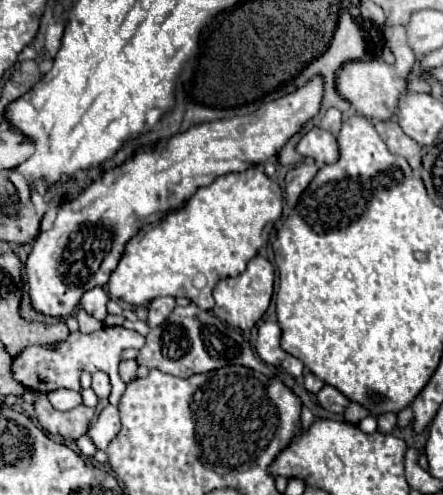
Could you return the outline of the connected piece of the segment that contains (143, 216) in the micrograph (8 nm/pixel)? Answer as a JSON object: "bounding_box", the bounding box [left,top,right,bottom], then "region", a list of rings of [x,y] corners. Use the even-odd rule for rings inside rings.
{"bounding_box":[26,75,324,317],"region":[[[314,75],[314,79],[306,81],[296,91],[282,95],[270,103],[264,103],[258,111],[230,117],[230,119],[216,119],[206,121],[190,127],[184,133],[176,133],[166,141],[166,147],[152,149],[152,151],[138,151],[122,165],[106,171],[102,179],[88,185],[76,197],[64,201],[58,209],[58,217],[48,231],[42,231],[34,239],[32,253],[26,261],[26,277],[28,277],[28,293],[36,311],[54,317],[66,317],[70,311],[80,303],[80,297],[94,287],[102,287],[108,283],[112,271],[116,269],[118,261],[124,255],[126,243],[142,229],[146,223],[158,223],[166,213],[180,209],[198,187],[210,185],[216,177],[240,171],[240,165],[260,165],[266,163],[270,157],[278,155],[278,151],[286,145],[286,141],[296,135],[308,121],[312,121],[322,105],[324,97],[324,77]]]}

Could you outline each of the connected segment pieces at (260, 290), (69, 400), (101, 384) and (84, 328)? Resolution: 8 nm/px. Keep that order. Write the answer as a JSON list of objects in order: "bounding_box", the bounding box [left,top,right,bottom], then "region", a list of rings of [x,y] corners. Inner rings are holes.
[{"bounding_box":[214,255,274,331],"region":[[[256,255],[246,271],[234,279],[222,279],[218,281],[216,289],[214,289],[214,315],[218,315],[220,319],[228,321],[230,325],[246,331],[252,329],[256,325],[256,321],[266,313],[270,299],[272,299],[272,287],[274,287],[274,267],[268,259]]]},{"bounding_box":[48,389,82,411],"region":[[[69,389],[52,391],[48,393],[48,399],[58,411],[67,411],[82,403],[81,393]]]},{"bounding_box":[92,371,110,399],"region":[[[98,371],[92,375],[92,389],[96,393],[98,399],[108,399],[110,395],[110,381],[108,381],[108,375]]]},{"bounding_box":[76,309,104,333],"region":[[[78,309],[76,319],[78,319],[78,323],[80,323],[80,331],[82,331],[82,333],[92,333],[92,331],[98,331],[98,329],[104,327],[102,321],[94,319],[90,313],[86,313],[86,311],[82,311],[82,309]]]}]

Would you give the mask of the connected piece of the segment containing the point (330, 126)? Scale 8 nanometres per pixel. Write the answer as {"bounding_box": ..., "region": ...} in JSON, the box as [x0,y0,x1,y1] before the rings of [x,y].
{"bounding_box":[322,109,342,135],"region":[[[328,109],[324,119],[322,119],[322,129],[338,135],[340,127],[342,127],[342,113],[338,109]]]}

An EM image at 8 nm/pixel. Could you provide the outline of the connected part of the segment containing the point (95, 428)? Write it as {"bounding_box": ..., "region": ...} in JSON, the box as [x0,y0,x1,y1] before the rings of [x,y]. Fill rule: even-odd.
{"bounding_box":[88,405,120,449],"region":[[[106,405],[102,409],[102,413],[98,415],[96,423],[90,425],[88,435],[94,441],[94,445],[98,449],[106,449],[108,443],[118,435],[120,431],[120,417],[118,417],[118,407],[114,405]]]}

